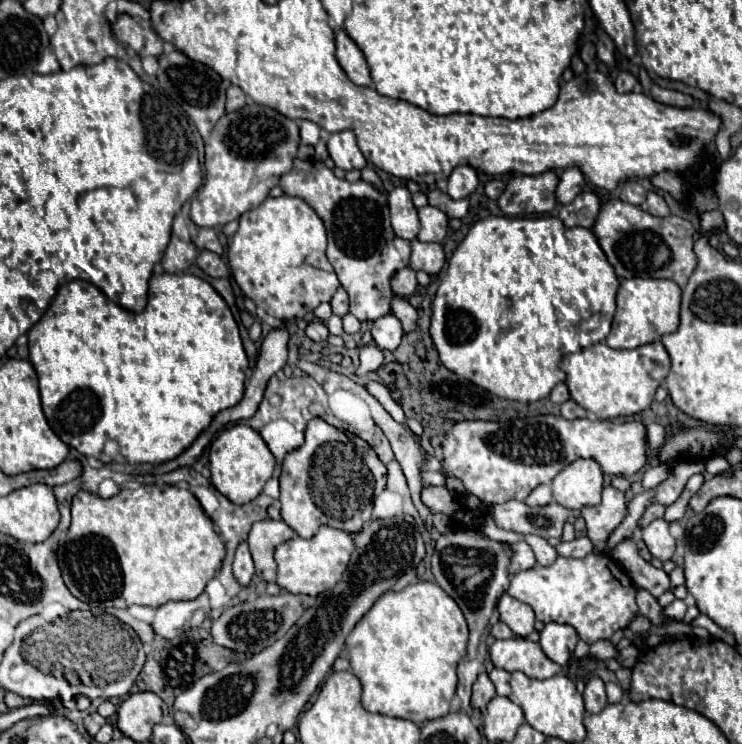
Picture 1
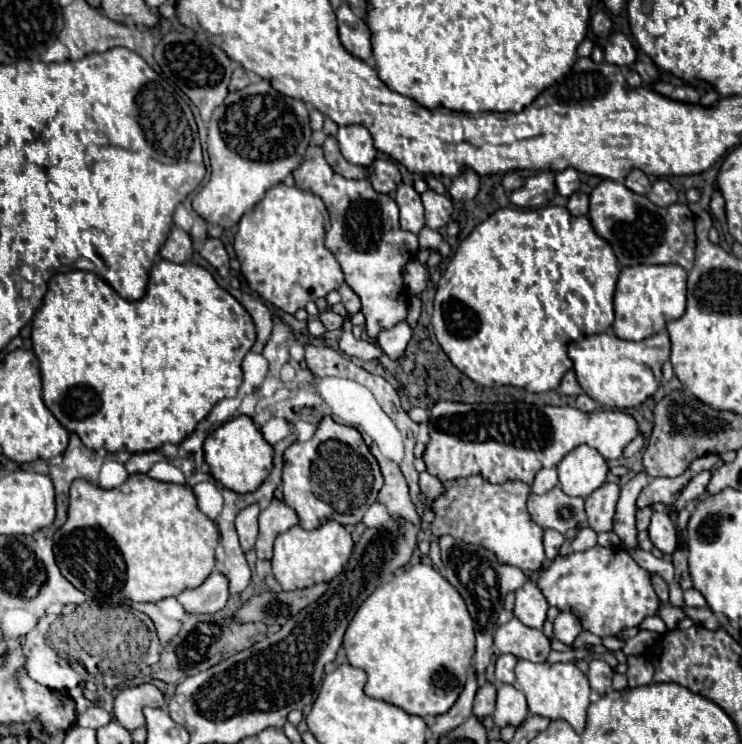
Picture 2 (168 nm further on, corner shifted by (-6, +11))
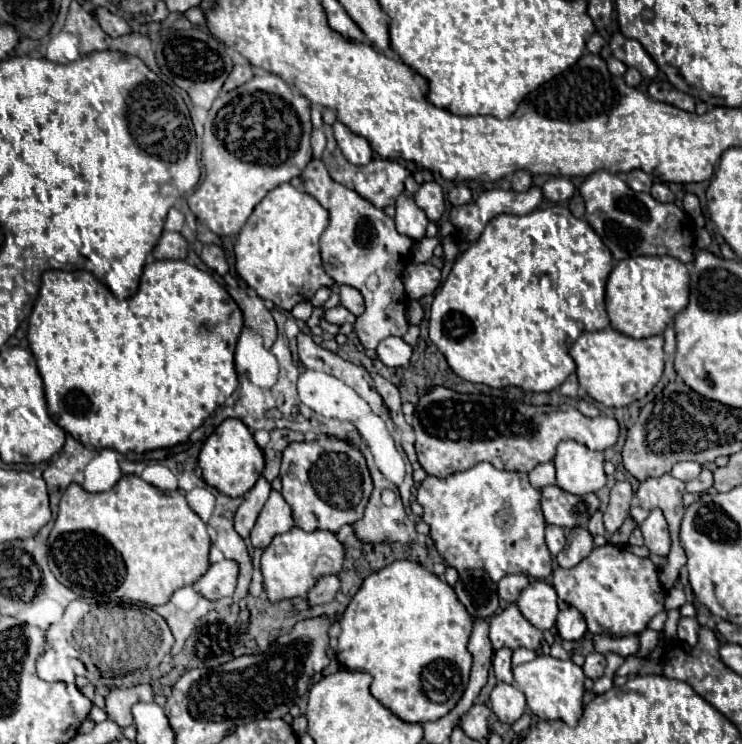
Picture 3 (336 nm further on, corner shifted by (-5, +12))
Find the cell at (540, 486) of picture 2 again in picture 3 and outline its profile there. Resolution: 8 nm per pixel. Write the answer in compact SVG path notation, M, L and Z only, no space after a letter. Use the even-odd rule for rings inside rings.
M545 462L545 464L539 464L537 468L533 468L529 472L529 482L537 490L541 490L549 484L555 484L555 466L553 466L553 462Z

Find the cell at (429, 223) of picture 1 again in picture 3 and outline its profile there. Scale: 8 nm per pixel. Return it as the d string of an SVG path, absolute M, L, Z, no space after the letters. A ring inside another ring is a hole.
M425 182L421 184L419 192L415 194L417 204L421 204L421 210L429 216L431 222L439 222L445 212L445 196L437 182Z

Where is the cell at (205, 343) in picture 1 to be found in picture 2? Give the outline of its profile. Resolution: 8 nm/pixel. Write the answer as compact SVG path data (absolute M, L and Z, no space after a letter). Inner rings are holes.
M158 261L152 271L150 271L150 291L140 299L140 301L126 301L106 281L102 281L96 273L90 271L70 271L70 273L56 273L48 281L48 291L44 295L42 307L36 311L34 321L32 321L32 343L34 343L34 353L40 361L40 373L42 373L42 399L50 413L68 429L74 431L82 443L88 449L100 451L106 449L110 453L118 451L130 451L130 453L146 453L162 447L164 443L176 443L180 445L194 429L196 425L208 417L210 409L226 399L234 397L242 385L242 359L250 351L250 347L256 341L256 331L254 331L254 321L248 315L248 311L228 293L224 291L214 277L200 265L192 263L182 263L176 265L172 261Z

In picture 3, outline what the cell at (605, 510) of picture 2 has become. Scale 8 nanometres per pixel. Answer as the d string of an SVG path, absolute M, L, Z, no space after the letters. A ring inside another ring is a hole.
M597 510L593 516L591 516L591 520L589 520L589 532L593 534L593 536L597 536L597 534L605 534L605 526L603 526L603 512L601 510Z

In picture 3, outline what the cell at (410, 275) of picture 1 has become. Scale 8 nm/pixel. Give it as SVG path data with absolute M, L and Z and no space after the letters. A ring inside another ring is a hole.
M411 262L405 268L405 272L401 274L401 280L403 280L407 296L411 300L419 300L419 298L435 292L435 288L441 282L441 272L431 262L425 262L425 264Z

